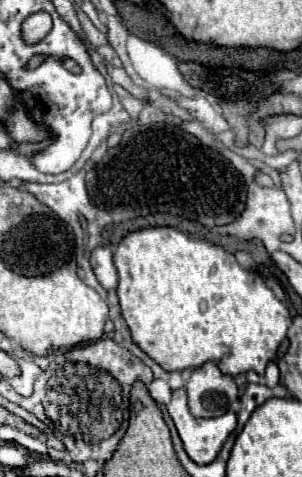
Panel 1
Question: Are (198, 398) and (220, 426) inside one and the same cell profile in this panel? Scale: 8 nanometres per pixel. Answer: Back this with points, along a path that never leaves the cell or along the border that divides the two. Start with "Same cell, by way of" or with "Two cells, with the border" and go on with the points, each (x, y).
Two cells, with the border (185, 387), (188, 397), (188, 406), (191, 410), (191, 413), (195, 417), (220, 417), (221, 415), (227, 413), (227, 411), (231, 410)

